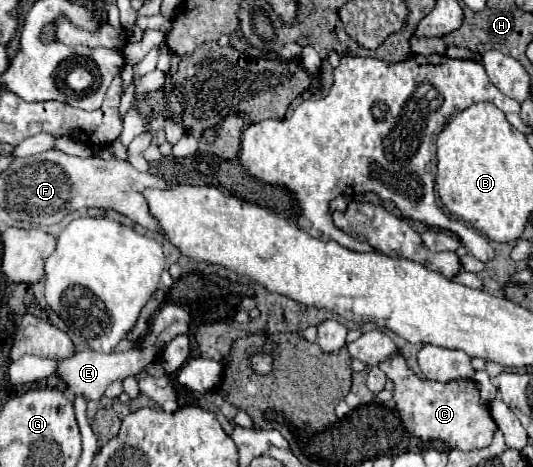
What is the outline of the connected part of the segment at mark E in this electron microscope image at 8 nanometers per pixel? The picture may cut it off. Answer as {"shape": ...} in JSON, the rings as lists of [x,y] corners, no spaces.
{"shape":[[[158,342],[154,346],[148,348],[132,348],[126,352],[108,352],[108,354],[100,354],[94,350],[84,350],[84,352],[76,352],[74,356],[60,360],[60,366],[56,370],[56,374],[62,376],[62,380],[68,384],[68,390],[72,394],[84,394],[88,400],[98,400],[104,390],[114,382],[114,380],[124,380],[128,376],[138,376],[148,364],[152,364],[160,352],[162,352],[164,344]]]}

